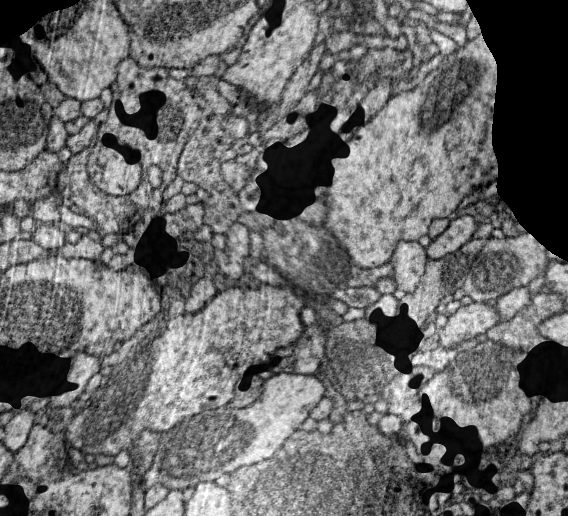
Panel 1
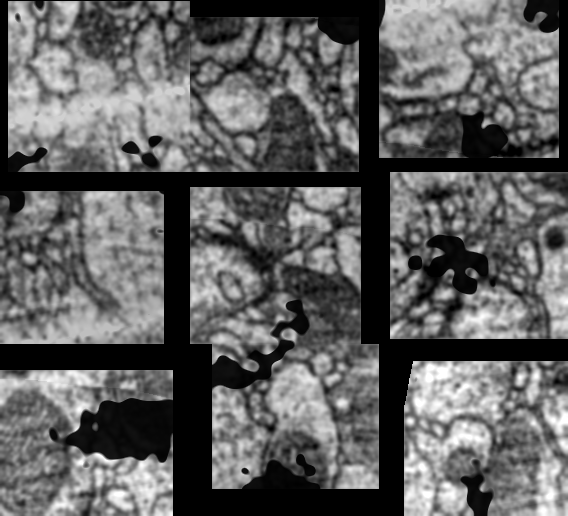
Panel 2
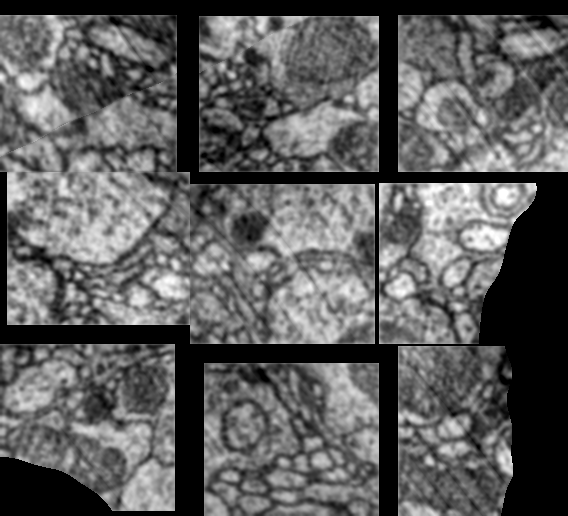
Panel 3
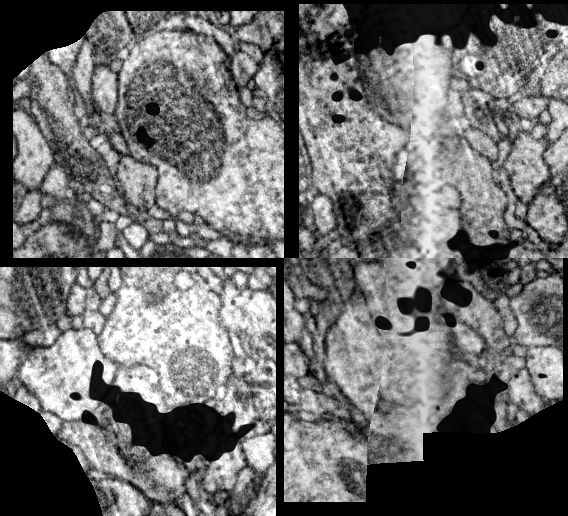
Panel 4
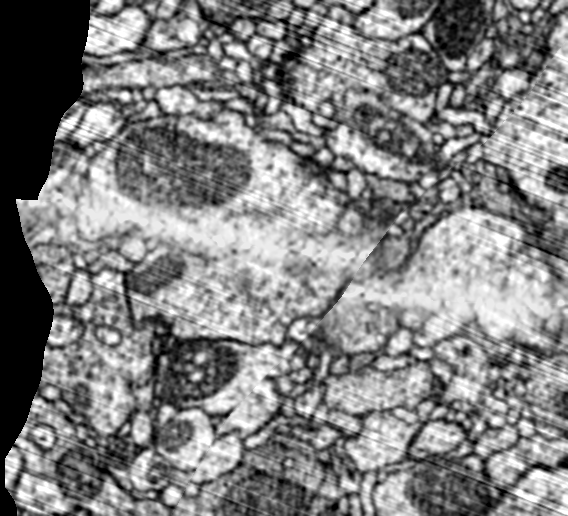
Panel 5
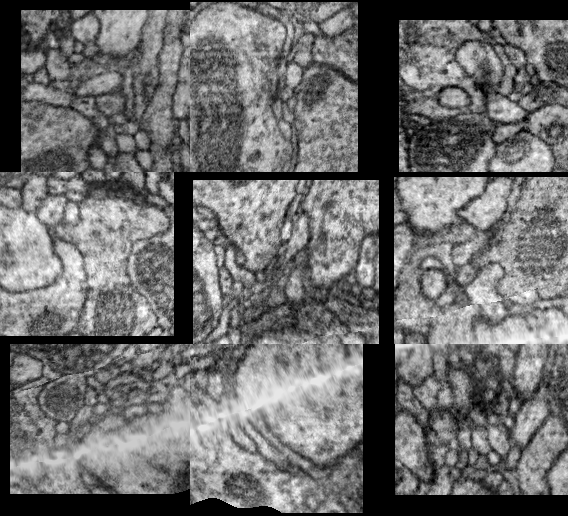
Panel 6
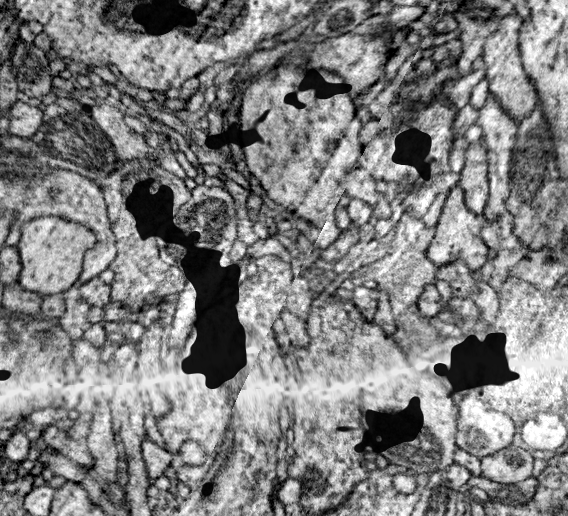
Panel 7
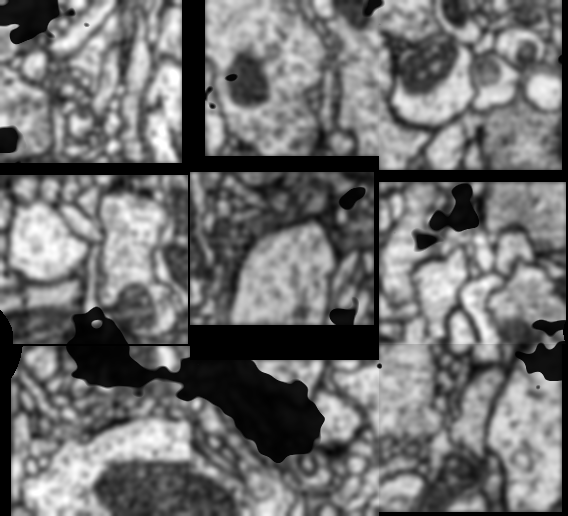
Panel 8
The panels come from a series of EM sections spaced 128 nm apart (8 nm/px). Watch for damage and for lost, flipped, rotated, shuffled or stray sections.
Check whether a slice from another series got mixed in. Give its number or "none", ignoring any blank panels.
none

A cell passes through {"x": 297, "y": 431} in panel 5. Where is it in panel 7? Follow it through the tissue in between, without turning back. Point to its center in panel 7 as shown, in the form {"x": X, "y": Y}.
{"x": 463, "y": 308}

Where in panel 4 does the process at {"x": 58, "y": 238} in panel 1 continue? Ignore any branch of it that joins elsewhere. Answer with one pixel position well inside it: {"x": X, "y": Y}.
{"x": 137, "y": 181}

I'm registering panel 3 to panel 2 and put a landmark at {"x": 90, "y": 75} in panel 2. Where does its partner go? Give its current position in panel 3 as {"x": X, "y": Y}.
{"x": 88, "y": 125}

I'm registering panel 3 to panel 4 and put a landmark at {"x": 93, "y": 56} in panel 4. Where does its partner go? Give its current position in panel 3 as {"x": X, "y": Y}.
{"x": 495, "y": 428}

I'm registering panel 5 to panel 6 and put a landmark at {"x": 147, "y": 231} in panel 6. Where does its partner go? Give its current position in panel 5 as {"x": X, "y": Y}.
{"x": 325, "y": 106}

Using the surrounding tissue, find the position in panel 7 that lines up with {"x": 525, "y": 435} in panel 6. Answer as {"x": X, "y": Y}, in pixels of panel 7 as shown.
{"x": 481, "y": 83}

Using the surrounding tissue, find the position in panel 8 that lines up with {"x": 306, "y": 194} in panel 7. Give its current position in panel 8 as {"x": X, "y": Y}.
{"x": 282, "y": 265}

